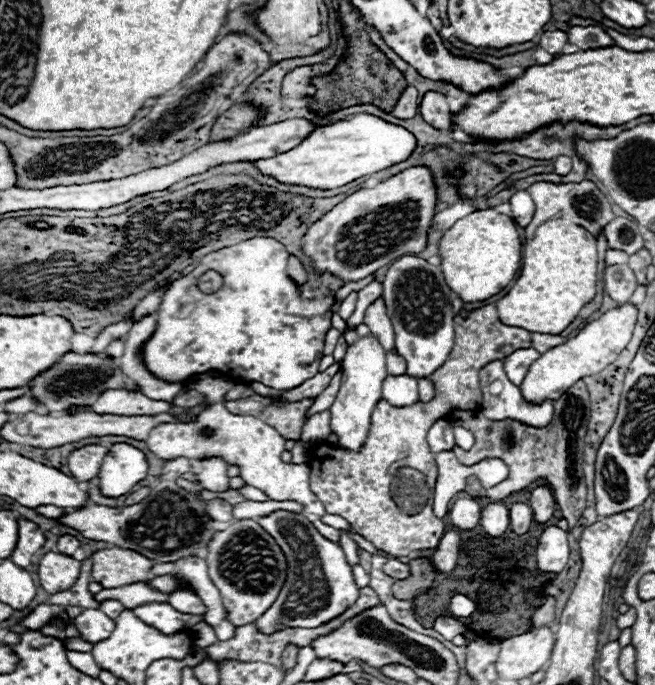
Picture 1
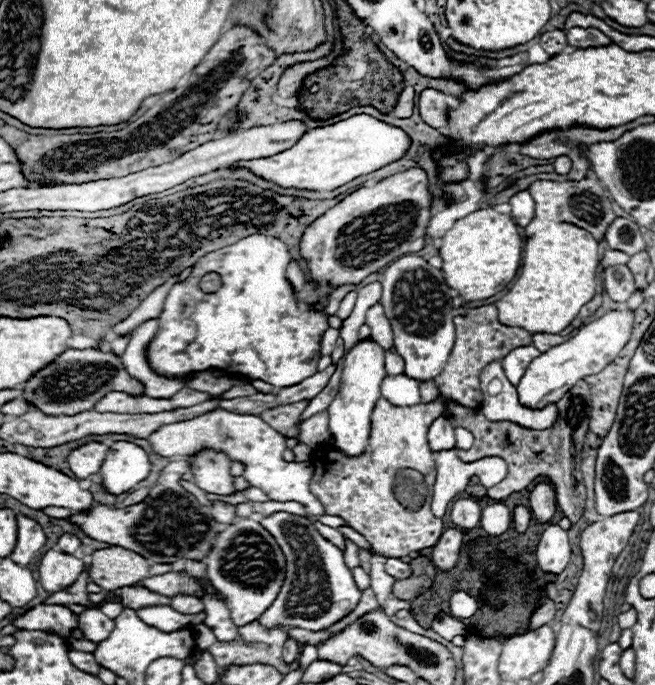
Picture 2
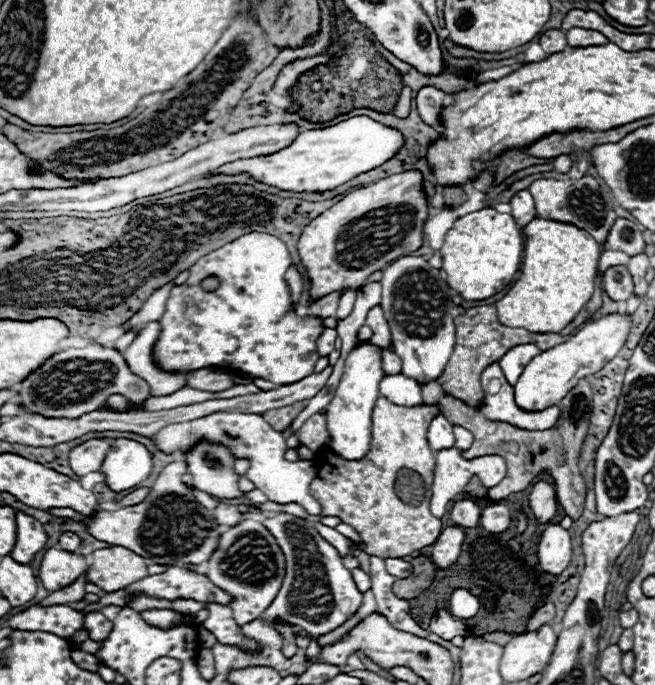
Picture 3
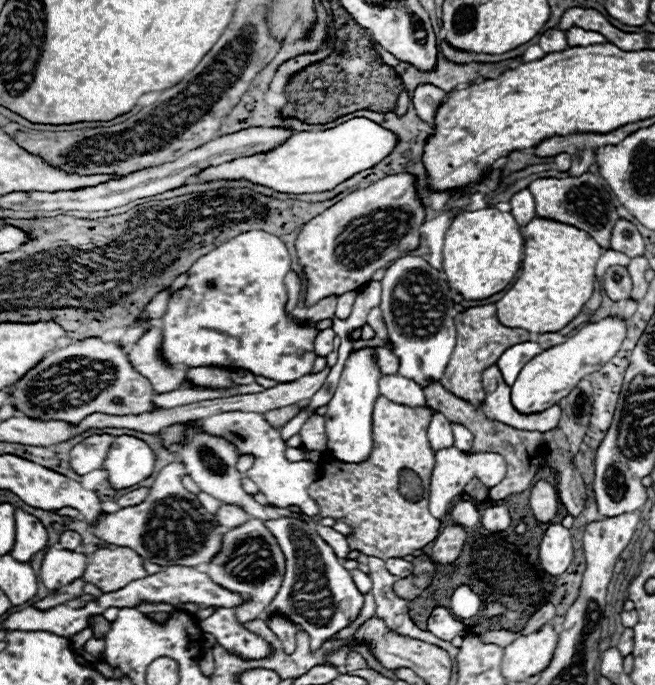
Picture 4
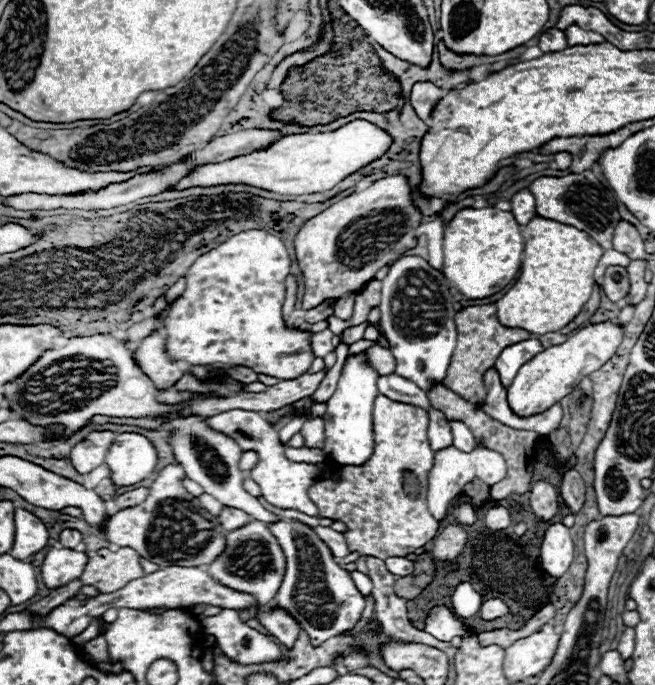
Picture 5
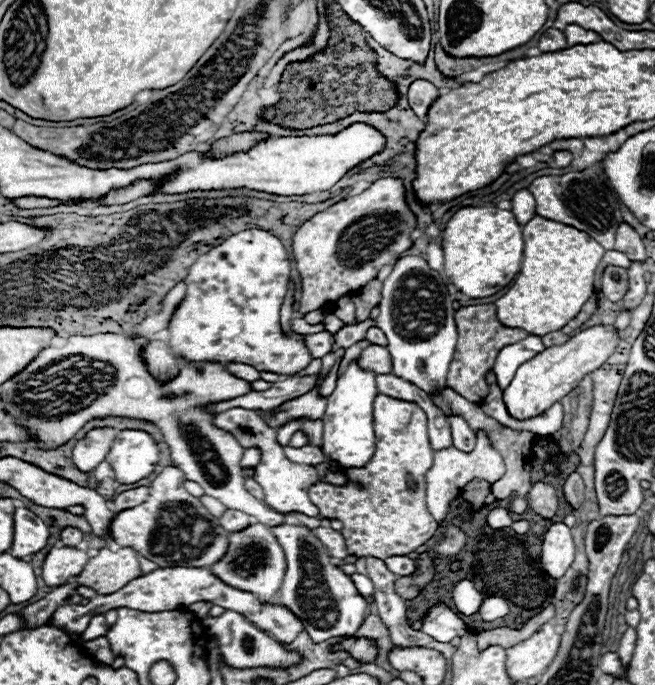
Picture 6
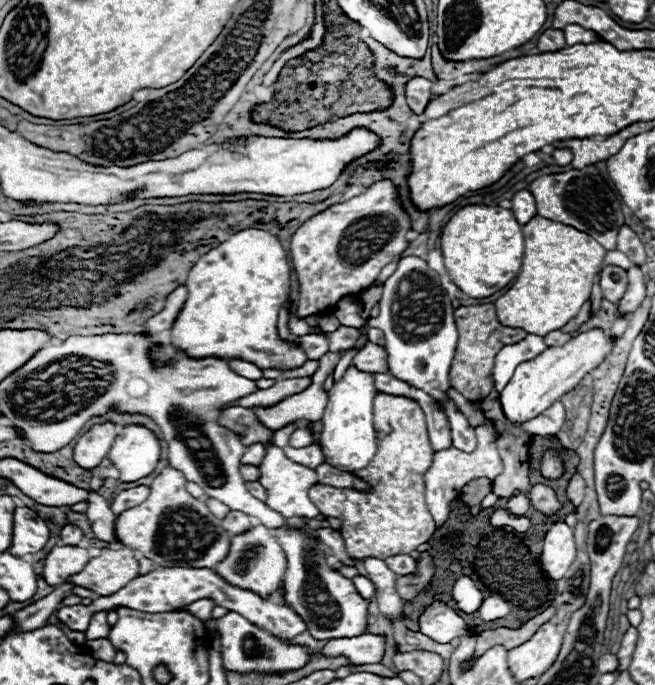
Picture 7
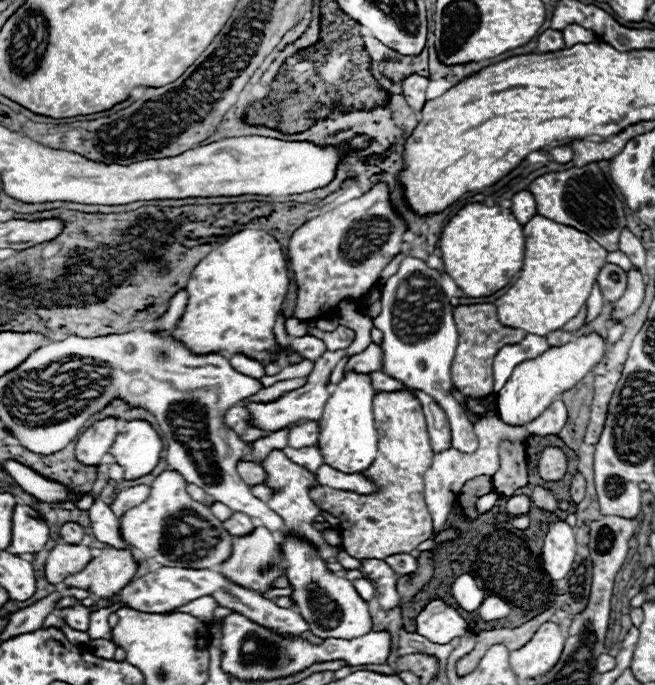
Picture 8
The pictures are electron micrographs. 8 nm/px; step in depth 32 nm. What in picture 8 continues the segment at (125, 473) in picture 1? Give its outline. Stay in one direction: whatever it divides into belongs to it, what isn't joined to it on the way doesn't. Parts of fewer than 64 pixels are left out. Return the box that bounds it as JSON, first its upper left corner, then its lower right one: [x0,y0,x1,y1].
[106,420,162,480]

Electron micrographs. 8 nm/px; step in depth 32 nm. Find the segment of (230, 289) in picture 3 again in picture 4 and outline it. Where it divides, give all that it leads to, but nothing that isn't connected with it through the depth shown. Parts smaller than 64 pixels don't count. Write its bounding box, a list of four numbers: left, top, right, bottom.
[162,230,318,382]

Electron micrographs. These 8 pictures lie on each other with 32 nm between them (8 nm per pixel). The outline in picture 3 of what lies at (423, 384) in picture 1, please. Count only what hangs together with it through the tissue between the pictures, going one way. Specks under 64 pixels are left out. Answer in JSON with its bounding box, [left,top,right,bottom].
[422,380,592,520]

